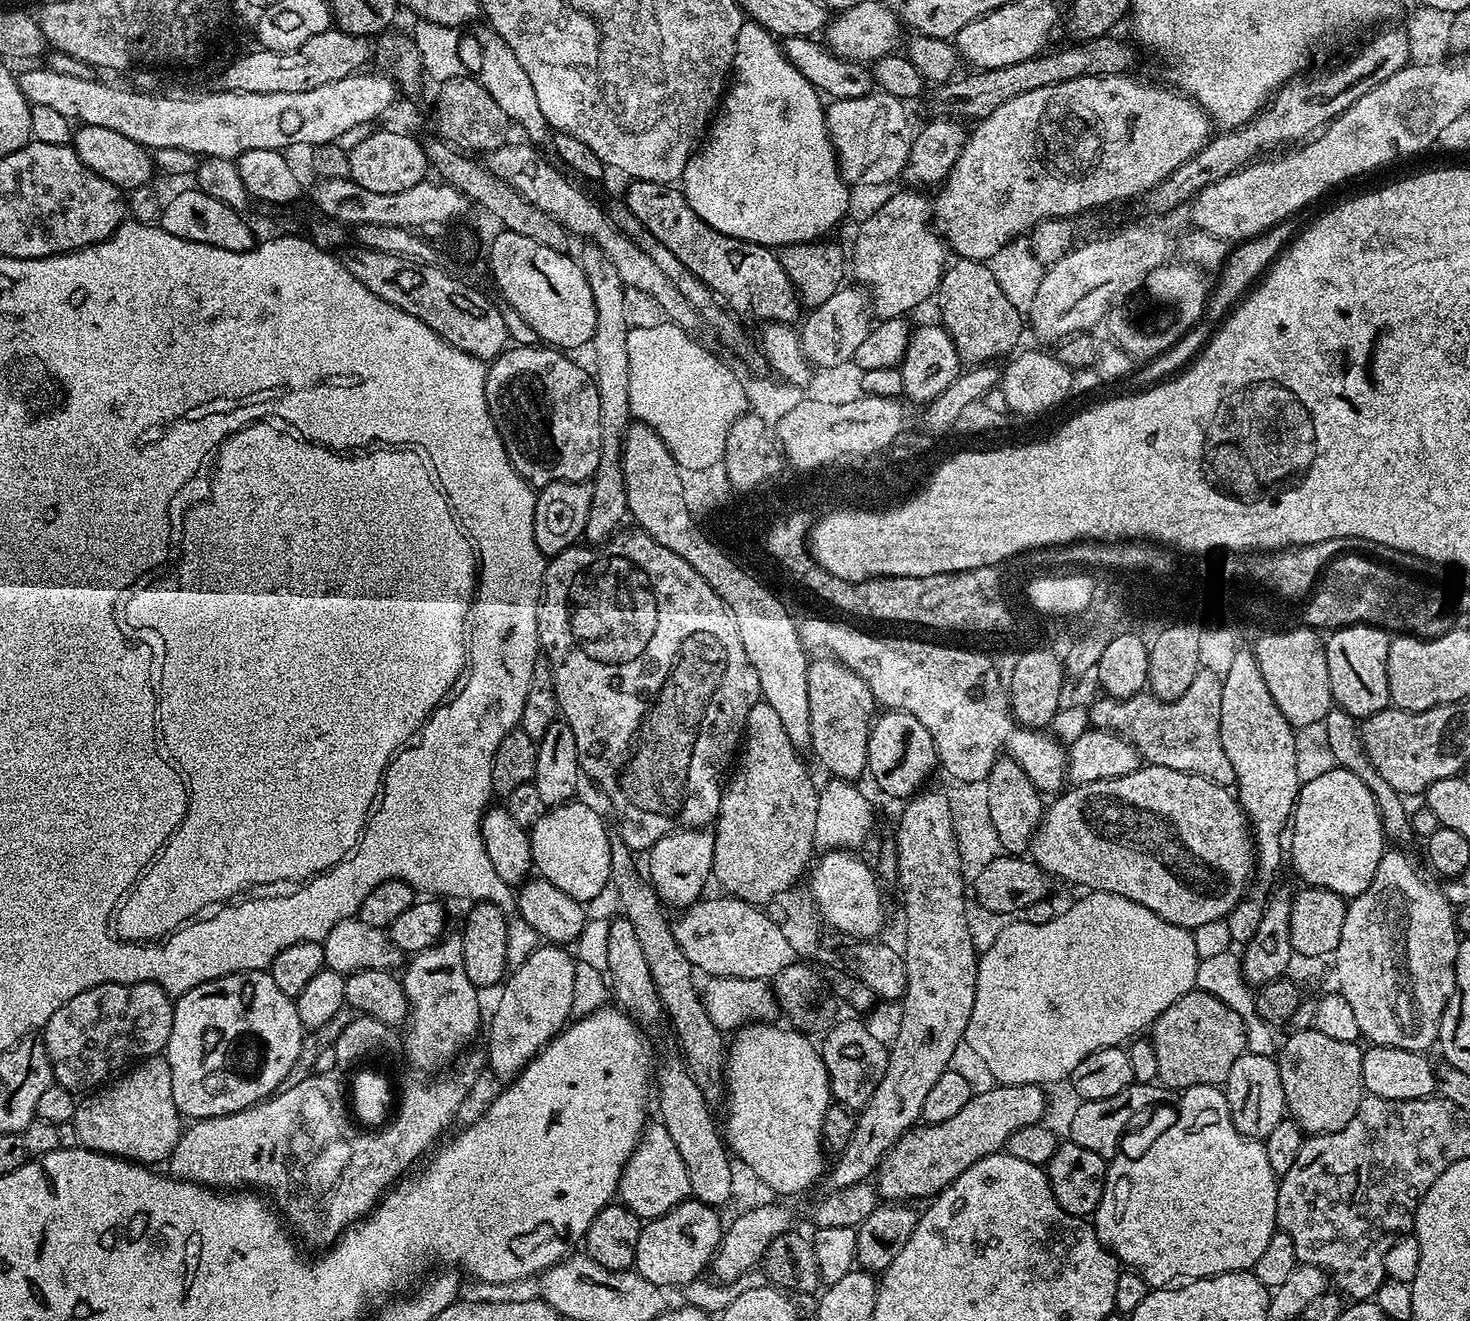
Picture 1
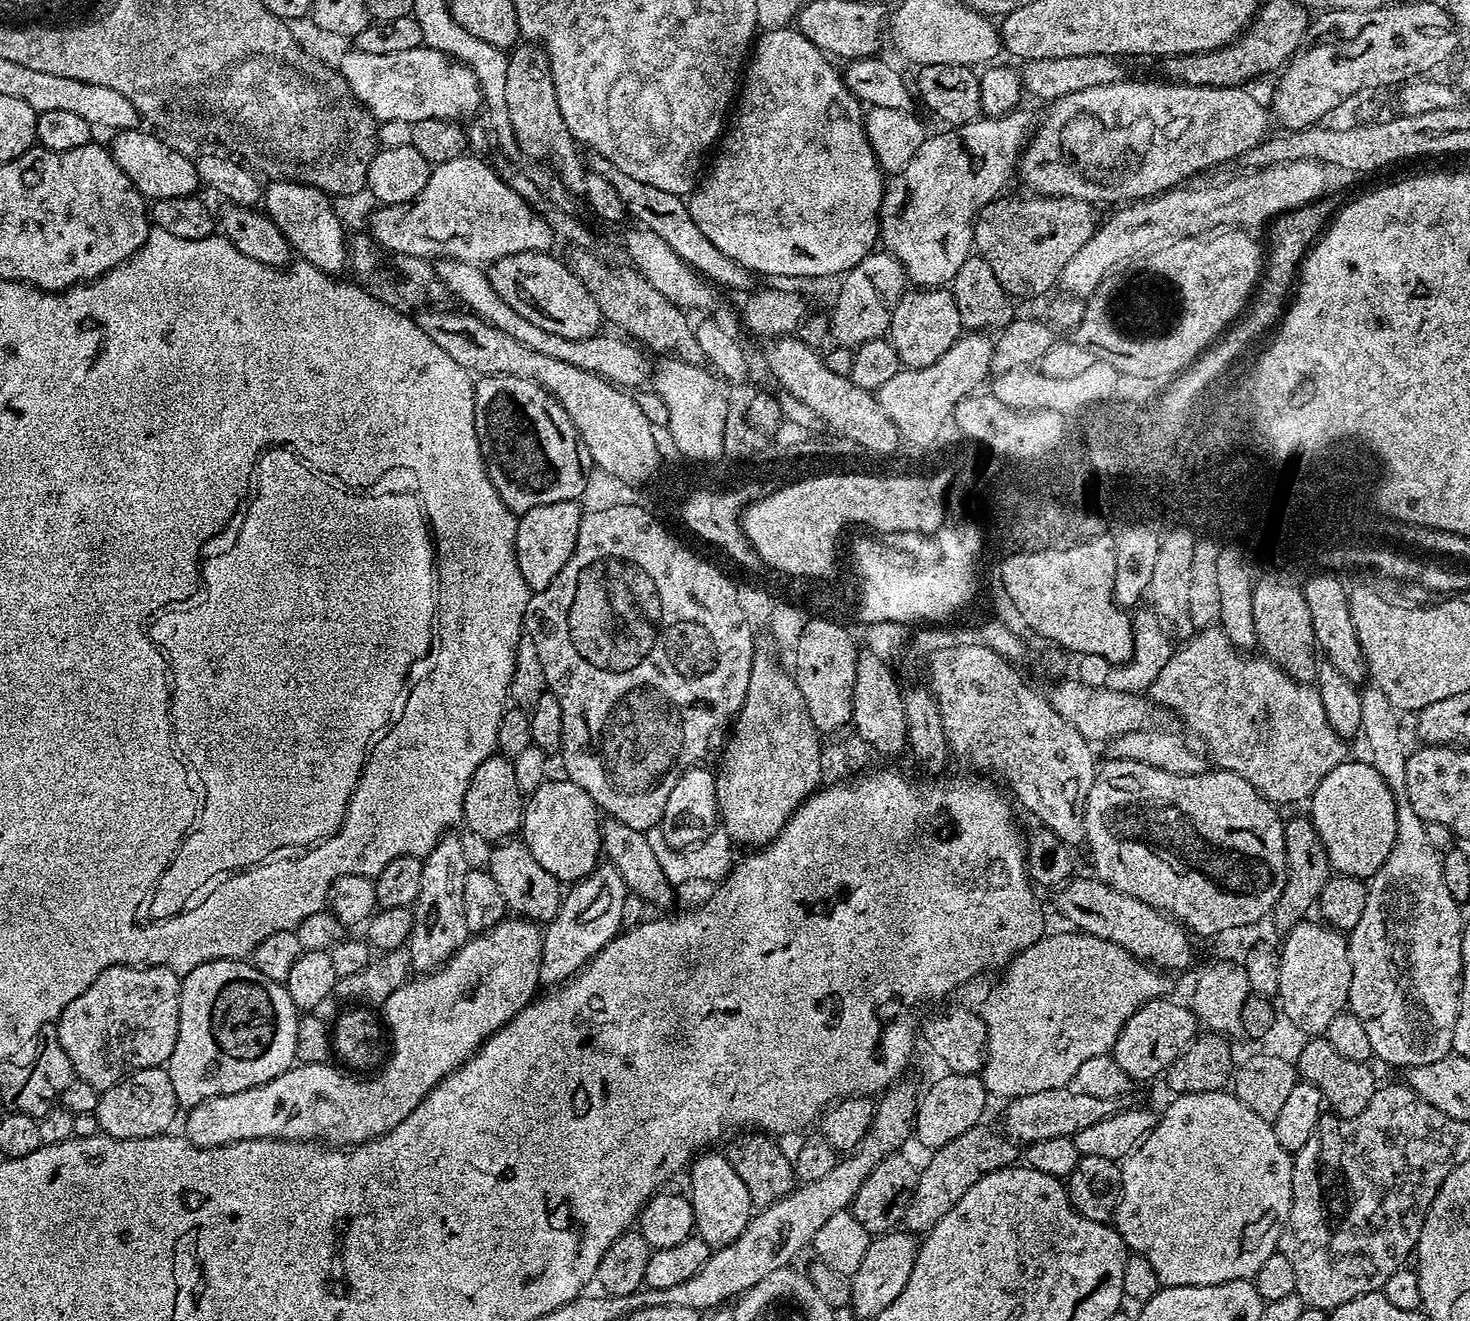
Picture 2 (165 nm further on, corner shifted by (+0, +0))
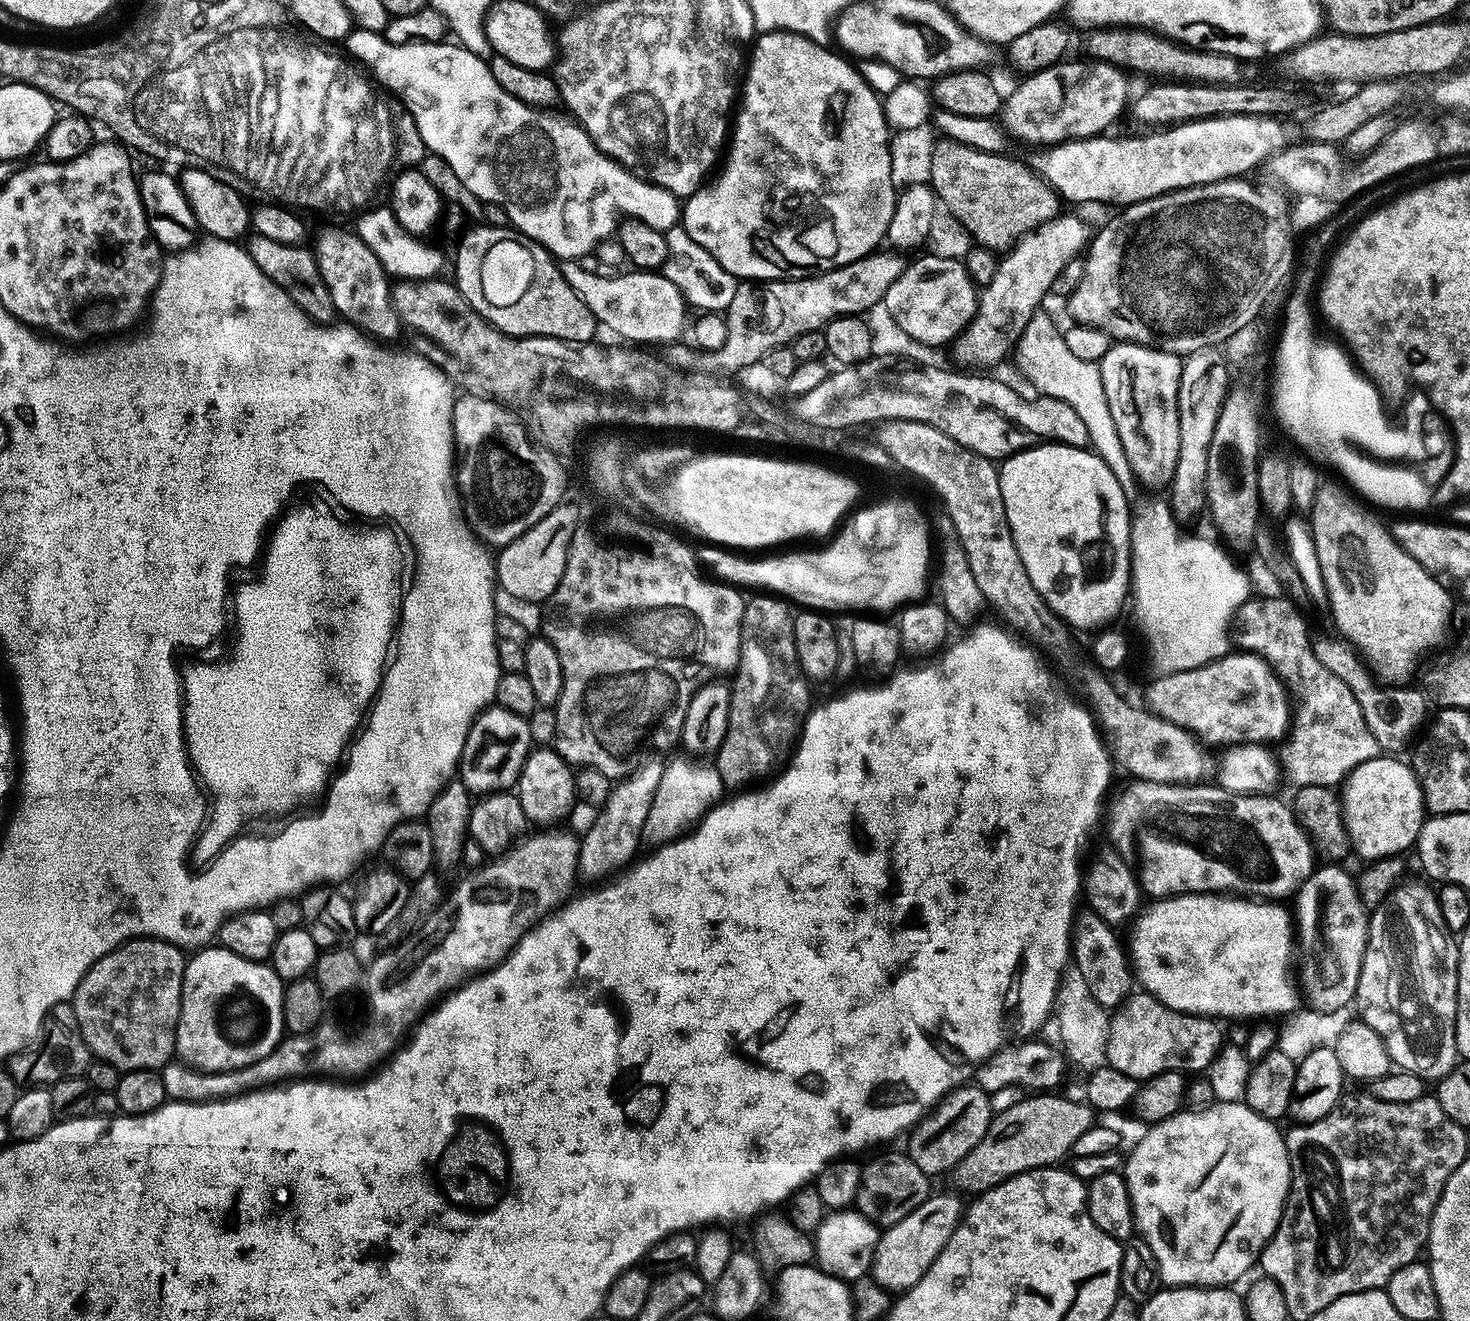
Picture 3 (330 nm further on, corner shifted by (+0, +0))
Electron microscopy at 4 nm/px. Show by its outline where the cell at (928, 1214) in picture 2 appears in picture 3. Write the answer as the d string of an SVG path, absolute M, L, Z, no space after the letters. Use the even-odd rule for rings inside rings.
M1052 1094L1040 1095L1044 1096L1025 1095L1014 1106L993 1115L982 1142L978 1142L978 1146L974 1146L974 1150L970 1150L962 1159L957 1160L951 1169L950 1176L956 1179L956 1184L961 1188L961 1190L959 1189L961 1193L988 1192L994 1186L1006 1182L1010 1177L1028 1172L1032 1168L1051 1168L1059 1165L1063 1161L1060 1159L1064 1155L1067 1157L1072 1152L1074 1142L1078 1142L1078 1138L1082 1138L1082 1134L1086 1134L1086 1130L1094 1127L1094 1120L1092 1120L1094 1109L1091 1104L1082 1101L1070 1101L1063 1094L1057 1094L1057 1096L1048 1096Z

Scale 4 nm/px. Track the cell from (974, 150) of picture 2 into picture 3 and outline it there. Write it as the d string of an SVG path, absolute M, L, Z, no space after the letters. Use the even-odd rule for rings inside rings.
M1061 62L1023 77L1020 88L1007 93L1002 104L1002 128L1024 144L1053 146L1066 140L1099 136L1124 112L1128 80L1119 67L1105 62L1068 64Z

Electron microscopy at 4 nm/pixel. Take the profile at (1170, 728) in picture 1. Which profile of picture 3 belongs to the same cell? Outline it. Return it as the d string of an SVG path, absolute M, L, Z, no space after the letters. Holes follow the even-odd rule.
M1277 595L1245 601L1235 614L1230 636L1239 651L1261 656L1286 685L1288 696L1300 703L1294 708L1290 735L1279 745L1278 761L1283 779L1288 779L1296 788L1332 788L1344 781L1359 764L1373 760L1382 751L1350 687L1315 657L1313 641L1308 640L1308 628L1300 617L1303 616L1301 609L1292 600Z

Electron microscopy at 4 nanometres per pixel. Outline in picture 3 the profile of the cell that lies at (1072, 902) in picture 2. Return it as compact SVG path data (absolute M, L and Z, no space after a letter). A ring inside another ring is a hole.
M1185 894L1182 896L1169 896L1167 898L1156 898L1151 901L1152 905L1148 909L1145 907L1143 911L1139 913L1131 921L1130 927L1132 927L1132 933L1129 934L1128 940L1126 938L1126 951L1130 957L1131 970L1134 973L1135 979L1138 981L1139 987L1145 992L1149 992L1150 995L1158 997L1163 1004L1170 1006L1178 1010L1179 1012L1190 1012L1197 1016L1206 1016L1209 1018L1221 1018L1220 1016L1264 1016L1266 1014L1272 1016L1278 1012L1284 1012L1283 1014L1292 1014L1297 1011L1298 1005L1296 1005L1296 996L1298 1000L1298 992L1294 987L1294 980L1288 977L1288 959L1293 959L1294 956L1294 920L1288 912L1283 908L1283 903L1280 902L1261 902L1256 898L1233 898L1228 894Z

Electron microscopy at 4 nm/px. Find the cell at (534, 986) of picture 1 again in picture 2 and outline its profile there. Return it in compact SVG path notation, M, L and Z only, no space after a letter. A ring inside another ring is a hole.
M601 863L596 871L575 881L569 888L572 889L563 893L558 914L547 921L542 932L540 983L544 986L559 986L575 976L622 930L622 902L629 890L613 864Z

